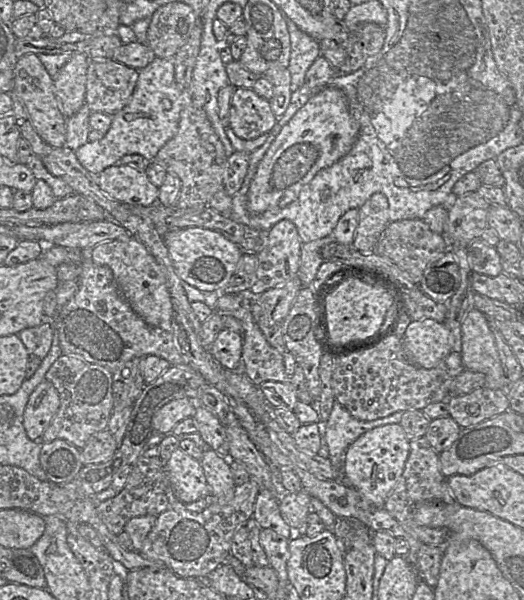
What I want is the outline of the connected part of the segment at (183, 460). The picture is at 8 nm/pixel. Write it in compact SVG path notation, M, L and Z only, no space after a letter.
M177 449L165 462L165 471L180 502L186 504L211 497L211 488L206 481L200 460Z

